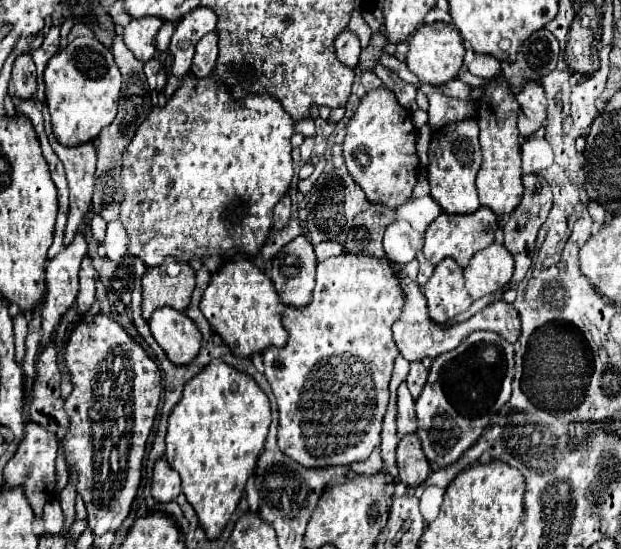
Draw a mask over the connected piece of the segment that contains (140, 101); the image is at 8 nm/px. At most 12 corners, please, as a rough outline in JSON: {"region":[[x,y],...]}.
{"region":[[114,37],[116,121],[98,135],[92,209],[118,219],[122,153],[150,115],[144,65]]}

